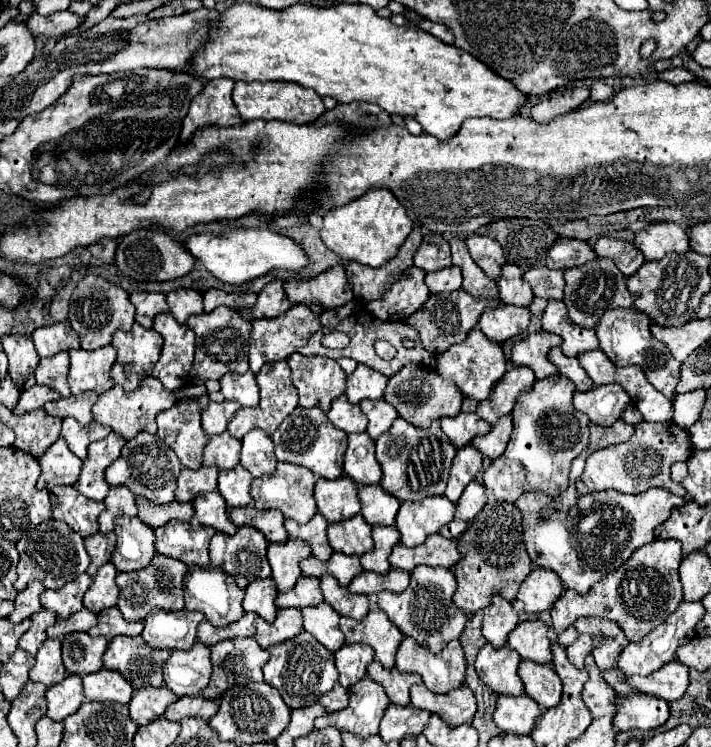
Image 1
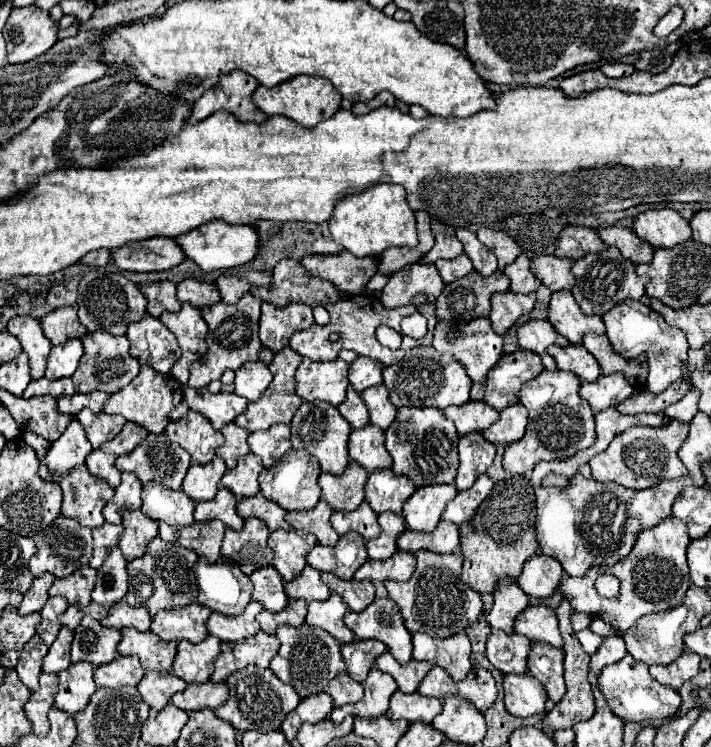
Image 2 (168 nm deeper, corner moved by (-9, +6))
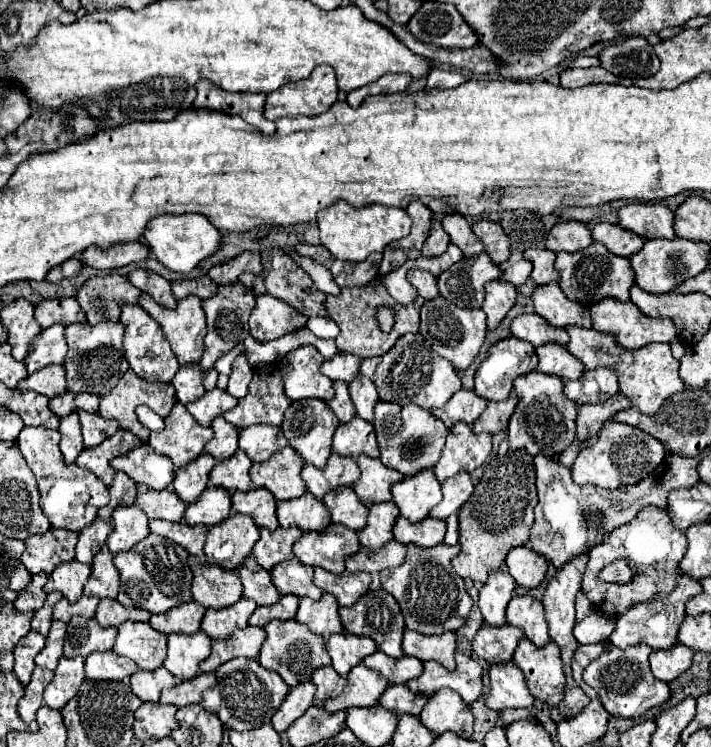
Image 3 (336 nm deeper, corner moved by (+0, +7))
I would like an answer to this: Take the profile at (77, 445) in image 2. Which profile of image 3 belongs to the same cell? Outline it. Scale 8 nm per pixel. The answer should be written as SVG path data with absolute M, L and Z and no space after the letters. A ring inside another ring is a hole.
M77 413L73 415L67 415L61 419L61 427L59 427L59 433L61 433L61 453L63 453L63 459L67 465L75 463L77 455L85 449L83 445L83 437L81 437L81 425L79 425L79 417Z

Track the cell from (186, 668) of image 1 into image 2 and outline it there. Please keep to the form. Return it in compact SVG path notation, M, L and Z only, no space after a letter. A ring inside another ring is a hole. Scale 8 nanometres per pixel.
M206 636L198 644L180 640L172 670L186 684L206 682L212 674L212 662L218 654L220 654L220 640L214 636Z

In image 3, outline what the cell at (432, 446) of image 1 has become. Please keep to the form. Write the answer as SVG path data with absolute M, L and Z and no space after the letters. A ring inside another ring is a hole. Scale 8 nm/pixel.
M379 401L375 405L375 433L381 451L381 463L389 469L399 471L405 477L413 477L425 469L433 469L443 447L447 429L441 419L437 419L431 411L421 409L417 405L397 405Z

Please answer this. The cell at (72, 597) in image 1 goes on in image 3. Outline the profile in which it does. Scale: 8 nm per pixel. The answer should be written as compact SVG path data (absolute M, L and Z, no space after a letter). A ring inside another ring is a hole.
M79 561L61 563L49 575L49 579L47 579L43 589L45 589L45 593L61 591L65 599L77 601L81 597L81 589L83 589L89 573L91 573L91 565L83 565Z

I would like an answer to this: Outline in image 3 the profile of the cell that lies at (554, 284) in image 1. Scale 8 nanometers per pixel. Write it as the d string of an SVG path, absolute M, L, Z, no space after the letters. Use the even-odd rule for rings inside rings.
M527 249L525 259L533 263L533 273L531 277L535 279L537 285L547 285L547 283L557 283L559 273L555 271L555 253L547 249Z

